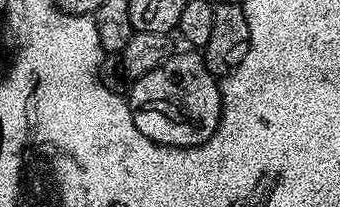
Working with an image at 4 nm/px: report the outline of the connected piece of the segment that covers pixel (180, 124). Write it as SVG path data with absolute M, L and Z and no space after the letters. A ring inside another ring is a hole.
M185 48L182 54L170 53L158 66L132 83L127 94L129 109L133 112L133 123L143 136L161 146L198 146L217 130L221 119L221 87L218 79L206 67L200 53Z

